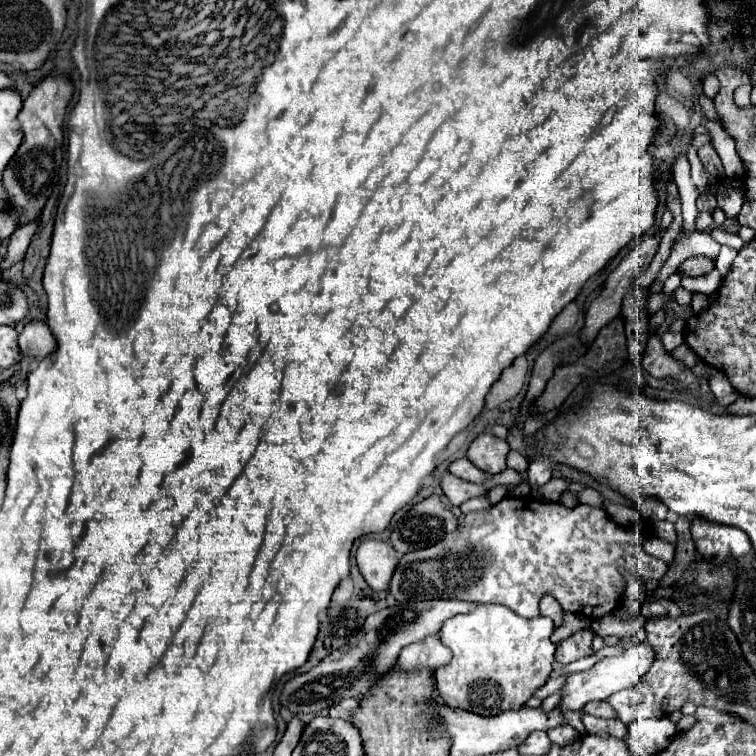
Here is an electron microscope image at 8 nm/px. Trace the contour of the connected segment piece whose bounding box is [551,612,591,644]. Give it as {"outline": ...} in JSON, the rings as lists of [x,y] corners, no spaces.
{"outline":[[[563,612],[563,624],[551,634],[551,640],[555,644],[559,644],[567,636],[571,636],[573,632],[577,632],[579,628],[585,628],[589,624],[591,624],[591,620],[587,620],[585,616],[579,616],[579,614],[573,614],[573,612]]]}

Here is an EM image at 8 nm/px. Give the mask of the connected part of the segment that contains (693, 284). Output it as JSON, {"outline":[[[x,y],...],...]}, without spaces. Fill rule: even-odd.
{"outline":[[[707,274],[703,278],[681,278],[681,286],[687,288],[689,292],[699,292],[699,294],[711,294],[719,288],[721,278],[719,274]]]}

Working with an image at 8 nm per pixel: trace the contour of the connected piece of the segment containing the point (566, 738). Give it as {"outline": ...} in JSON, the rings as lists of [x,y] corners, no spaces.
{"outline":[[[561,722],[559,726],[549,730],[551,742],[557,742],[557,744],[571,744],[577,736],[579,736],[579,732],[575,732],[575,728],[569,726],[567,722]]]}

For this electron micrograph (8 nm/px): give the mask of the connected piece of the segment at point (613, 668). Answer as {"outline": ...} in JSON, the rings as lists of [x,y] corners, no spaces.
{"outline":[[[623,638],[621,646],[625,648],[625,652],[621,656],[615,658],[603,658],[601,662],[597,662],[593,668],[583,670],[583,672],[571,672],[565,678],[565,686],[561,688],[561,702],[557,704],[557,708],[561,712],[567,710],[583,710],[583,706],[591,700],[607,700],[611,694],[625,690],[625,688],[633,688],[641,676],[647,672],[647,668],[651,666],[653,660],[653,652],[649,644],[635,644],[633,638]]]}

